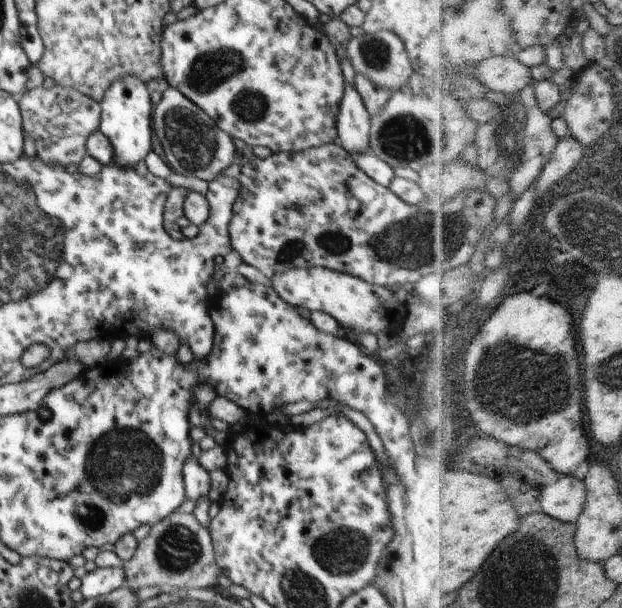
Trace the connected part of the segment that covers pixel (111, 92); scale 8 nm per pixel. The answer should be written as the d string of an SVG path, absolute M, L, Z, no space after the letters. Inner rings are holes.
M126 75L115 80L106 89L99 103L101 106L99 131L111 142L113 162L118 167L135 167L152 151L153 108L148 88L139 78Z

